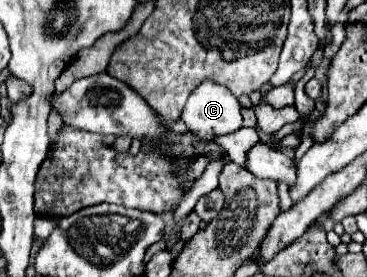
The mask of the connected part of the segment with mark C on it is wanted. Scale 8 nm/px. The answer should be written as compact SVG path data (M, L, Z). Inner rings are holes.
M203 82L193 90L181 120L201 142L211 142L215 136L235 132L243 126L237 98L215 82Z

